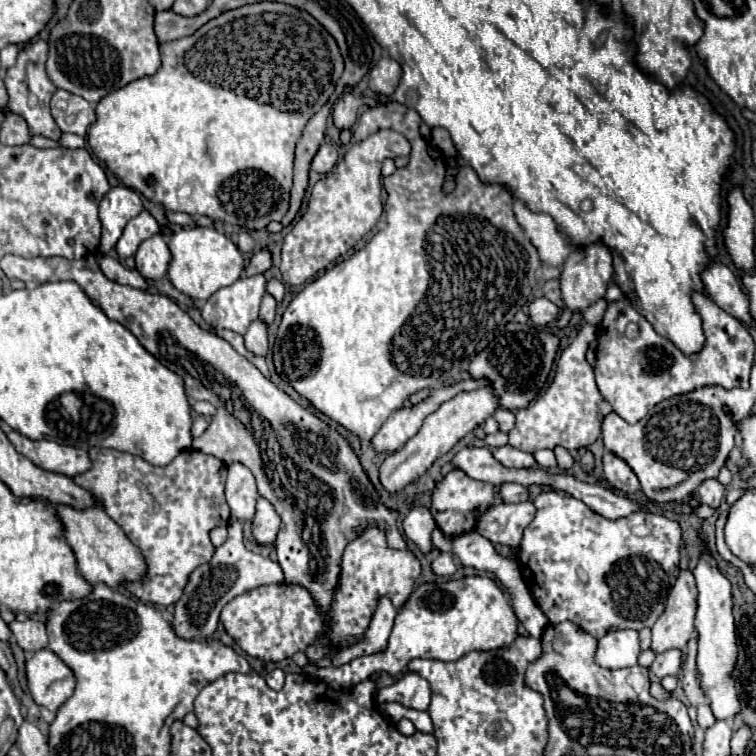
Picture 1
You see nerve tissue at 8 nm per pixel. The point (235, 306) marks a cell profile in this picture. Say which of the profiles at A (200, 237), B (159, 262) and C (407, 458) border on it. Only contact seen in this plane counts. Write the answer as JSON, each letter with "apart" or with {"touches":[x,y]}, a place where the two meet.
{"A":{"touches":[220,289]},"B":"apart","C":"apart"}

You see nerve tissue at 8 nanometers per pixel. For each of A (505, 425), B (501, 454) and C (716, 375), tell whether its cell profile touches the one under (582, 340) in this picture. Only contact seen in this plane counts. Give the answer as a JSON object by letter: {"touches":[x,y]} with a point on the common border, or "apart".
{"A":{"touches":[515,422]},"B":{"touches":[520,450]},"C":{"touches":[599,391]}}

